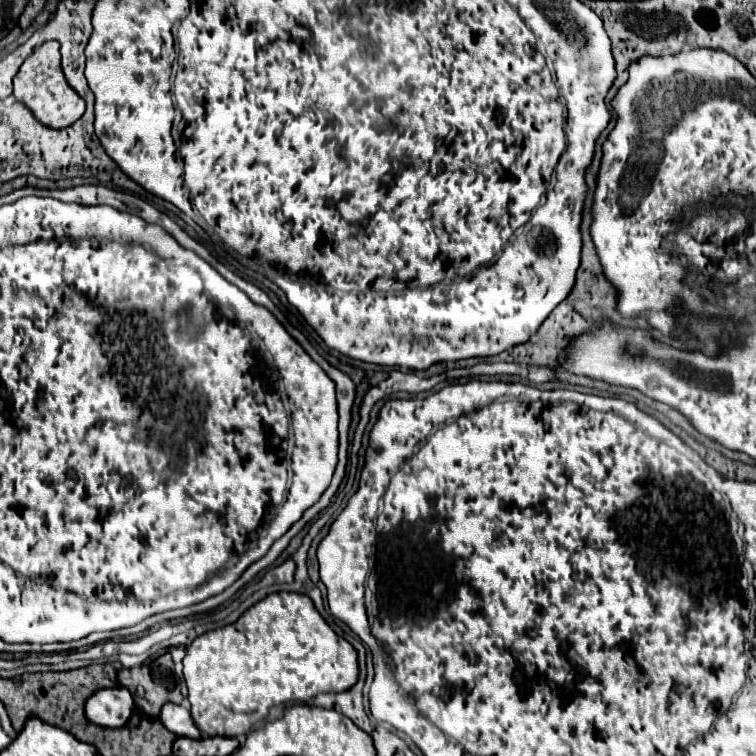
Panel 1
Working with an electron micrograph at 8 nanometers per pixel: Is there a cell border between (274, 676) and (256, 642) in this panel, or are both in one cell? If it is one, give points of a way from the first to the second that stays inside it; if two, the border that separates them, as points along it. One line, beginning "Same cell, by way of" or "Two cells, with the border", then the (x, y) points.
Same cell, by way of (261, 663)

